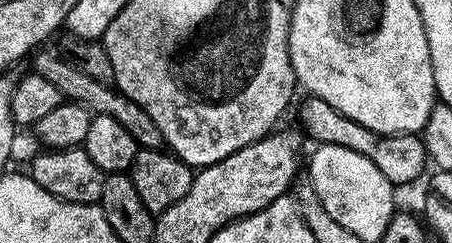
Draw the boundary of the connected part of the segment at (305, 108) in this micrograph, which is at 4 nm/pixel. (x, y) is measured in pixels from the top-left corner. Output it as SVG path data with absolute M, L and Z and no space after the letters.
M318 96L305 98L305 101L302 102L301 124L304 135L308 139L310 136L317 144L347 146L347 150L355 150L355 154L363 154L363 158L371 158L371 162L375 162L375 166L379 166L379 170L383 170L385 177L394 186L413 184L421 175L423 175L422 177L426 175L425 164L430 163L430 158L420 135L391 134L384 136L375 130L367 130L367 126L359 126L359 122L351 122L351 118L347 118L347 114L339 114L339 110L335 110L335 106L327 106L327 102L323 102L323 98Z

